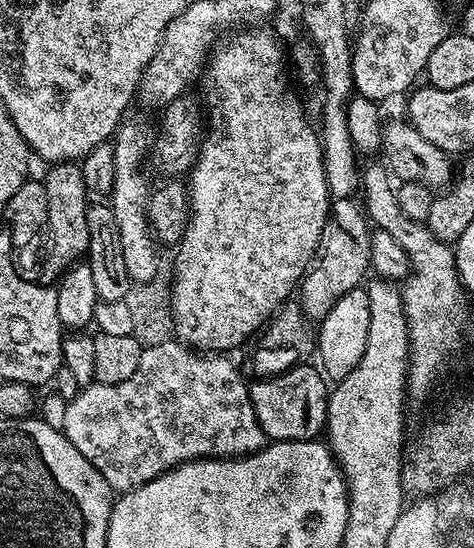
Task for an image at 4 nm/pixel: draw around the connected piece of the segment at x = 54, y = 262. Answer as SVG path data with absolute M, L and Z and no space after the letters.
M77 162L55 163L44 176L48 197L48 221L46 231L50 235L50 252L40 263L40 279L43 284L54 285L70 267L79 262L90 250L88 233L88 192L84 185L84 173Z

